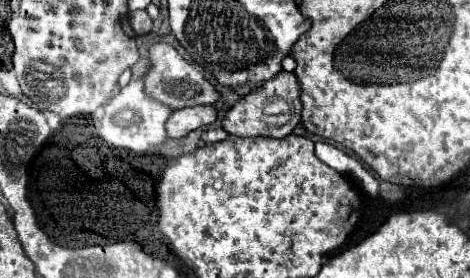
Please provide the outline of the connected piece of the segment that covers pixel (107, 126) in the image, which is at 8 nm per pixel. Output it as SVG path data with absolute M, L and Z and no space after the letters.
M132 79L126 87L122 87L112 101L106 105L106 113L100 121L98 137L104 139L110 147L122 147L134 153L148 153L166 141L166 121L172 115L172 109L164 103L158 103L150 95L144 93L144 79Z

